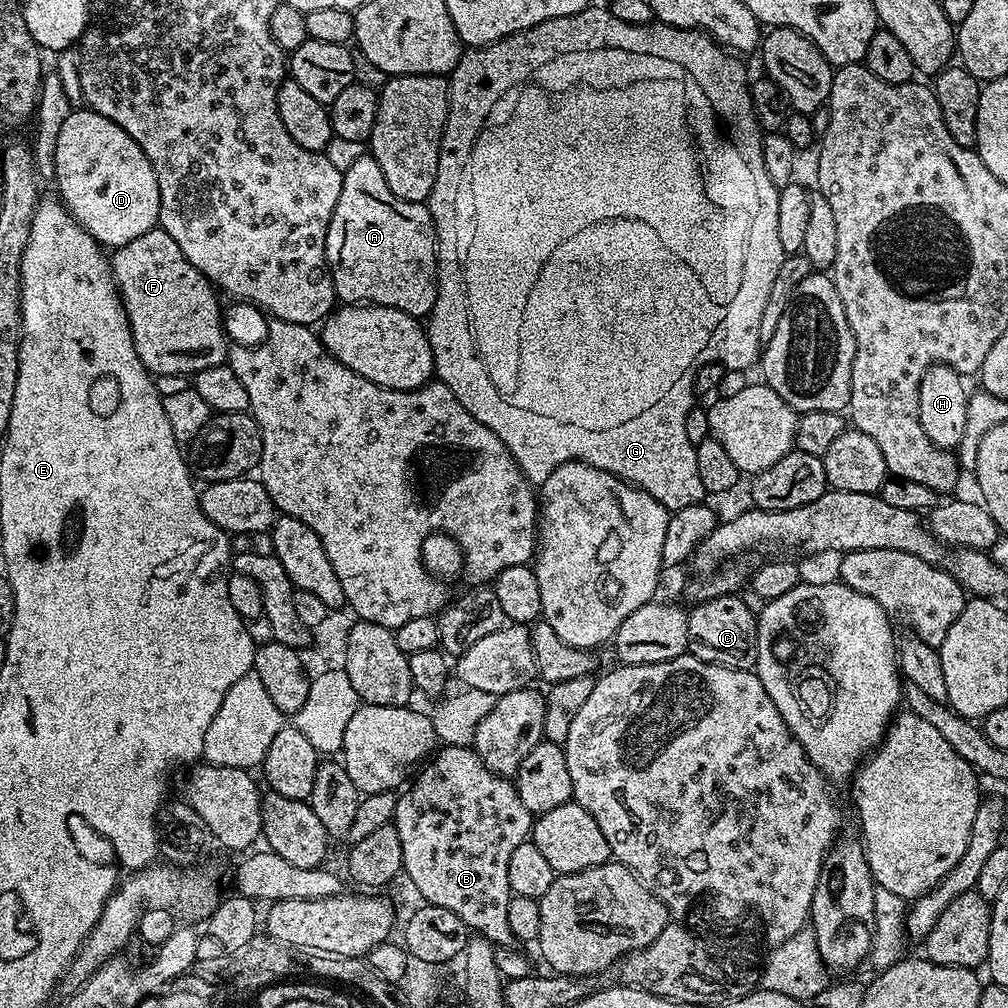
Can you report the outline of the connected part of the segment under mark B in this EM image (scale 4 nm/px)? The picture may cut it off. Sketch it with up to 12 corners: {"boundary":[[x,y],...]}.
{"boundary":[[475,747],[397,797],[402,870],[493,946],[534,813]]}

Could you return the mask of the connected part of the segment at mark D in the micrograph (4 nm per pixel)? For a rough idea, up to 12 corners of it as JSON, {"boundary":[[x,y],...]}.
{"boundary":[[84,106],[59,131],[56,186],[105,249],[160,223],[142,146]]}

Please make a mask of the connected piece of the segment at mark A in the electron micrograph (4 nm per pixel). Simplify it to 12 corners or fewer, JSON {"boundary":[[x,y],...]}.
{"boundary":[[371,154],[343,173],[324,255],[337,301],[427,317],[436,227]]}

